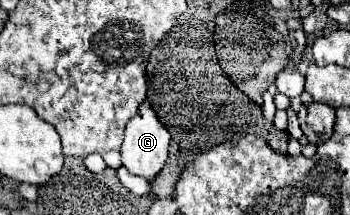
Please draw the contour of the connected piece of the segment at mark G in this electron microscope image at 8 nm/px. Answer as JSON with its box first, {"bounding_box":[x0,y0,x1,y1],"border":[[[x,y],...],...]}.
{"bounding_box":[122,100,170,182],"border":[[[148,100],[140,104],[138,114],[128,122],[122,144],[122,164],[134,176],[142,176],[148,182],[162,170],[168,158],[170,132],[156,118]]]}

